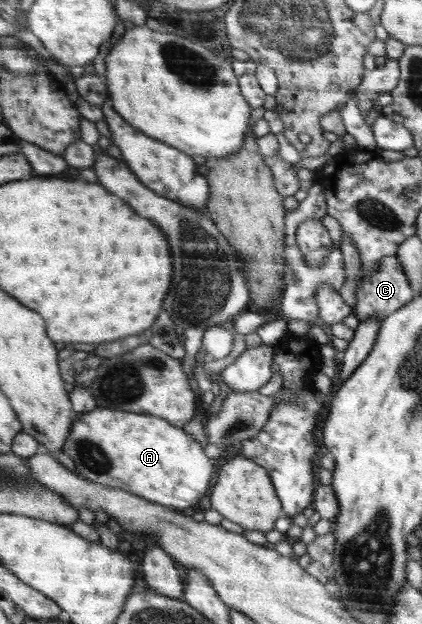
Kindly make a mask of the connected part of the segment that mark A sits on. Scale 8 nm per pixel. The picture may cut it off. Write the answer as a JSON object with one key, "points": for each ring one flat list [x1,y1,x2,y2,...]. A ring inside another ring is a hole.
{"points":[[98,408,79,415,62,452,72,458,77,473,90,481,129,491,130,494,136,494,137,498,178,512,194,506,204,496,212,476,212,462,204,454,204,448,186,434,182,427,174,426,165,418,154,415,136,414,112,408]]}

